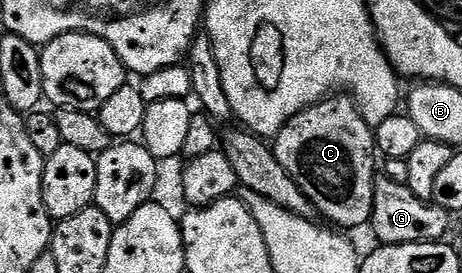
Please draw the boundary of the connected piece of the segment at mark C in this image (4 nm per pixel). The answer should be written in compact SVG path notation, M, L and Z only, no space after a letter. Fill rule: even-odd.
M329 96L298 112L274 138L274 149L282 168L316 205L317 215L325 214L337 227L371 223L378 177L376 136L351 97Z

